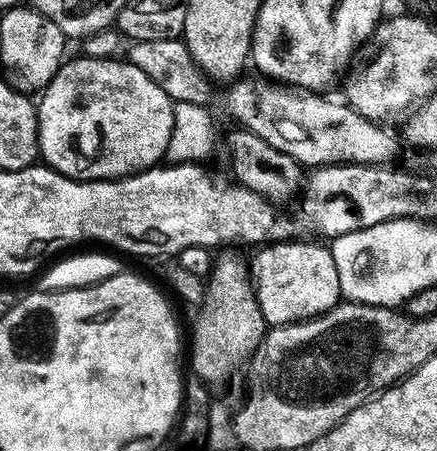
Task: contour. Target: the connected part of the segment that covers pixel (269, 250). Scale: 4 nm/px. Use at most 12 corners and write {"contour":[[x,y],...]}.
{"contour":[[271,242],[249,260],[268,326],[340,303],[326,243]]}

